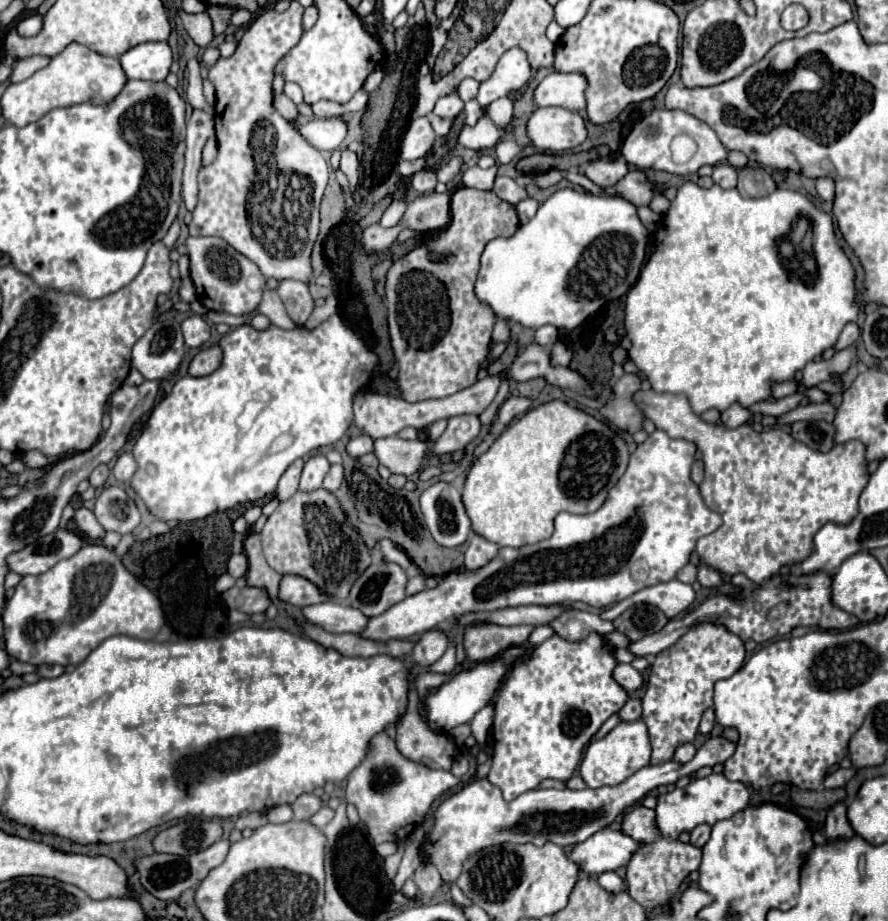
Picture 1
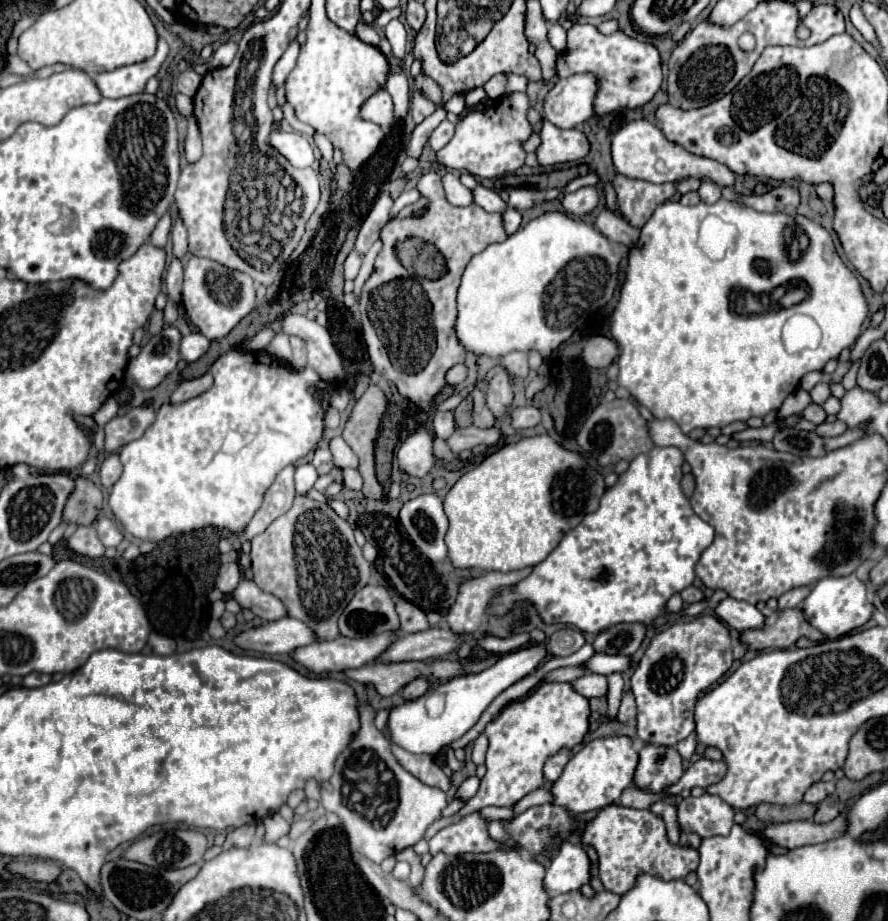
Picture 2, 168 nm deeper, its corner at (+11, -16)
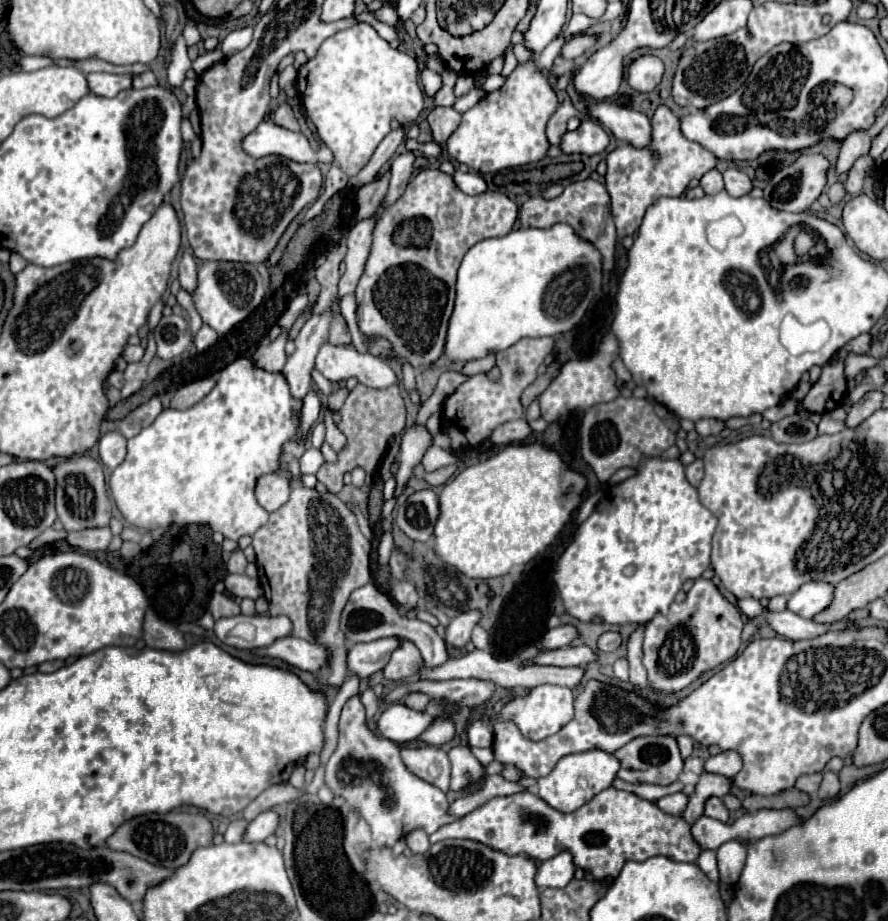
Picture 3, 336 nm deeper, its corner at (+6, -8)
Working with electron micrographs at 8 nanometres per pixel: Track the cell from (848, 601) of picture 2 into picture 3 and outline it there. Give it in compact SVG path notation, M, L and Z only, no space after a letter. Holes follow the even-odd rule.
M809 582L803 584L795 594L791 594L787 602L787 610L803 616L813 618L817 612L823 612L833 602L833 584L825 582Z

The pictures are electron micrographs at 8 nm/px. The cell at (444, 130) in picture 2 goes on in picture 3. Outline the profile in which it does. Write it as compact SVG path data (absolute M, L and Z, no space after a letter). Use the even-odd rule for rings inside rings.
M433 108L429 114L429 126L433 130L433 138L437 144L445 144L447 138L457 130L461 122L461 114L453 108Z

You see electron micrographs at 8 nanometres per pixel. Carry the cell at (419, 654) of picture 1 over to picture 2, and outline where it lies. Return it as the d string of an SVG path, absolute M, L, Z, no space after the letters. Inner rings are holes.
M414 680L412 684L408 684L404 690L402 690L402 696L406 698L406 700L416 700L416 698L420 698L420 696L424 696L426 692L428 692L428 682L426 680Z

